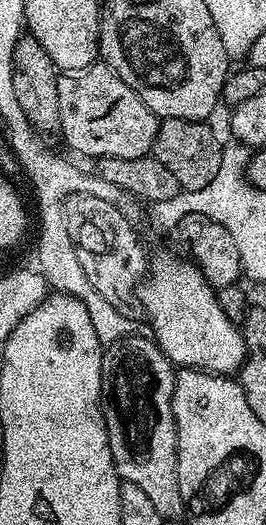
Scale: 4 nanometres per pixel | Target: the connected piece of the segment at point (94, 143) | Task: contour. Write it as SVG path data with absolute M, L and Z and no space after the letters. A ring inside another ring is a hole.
M96 62L85 70L60 75L57 98L59 132L73 151L90 158L141 158L154 149L160 117L151 113L108 64Z

